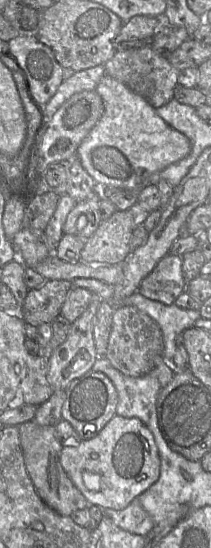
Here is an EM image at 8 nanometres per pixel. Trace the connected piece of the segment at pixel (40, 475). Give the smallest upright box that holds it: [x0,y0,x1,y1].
[18,420,88,516]

